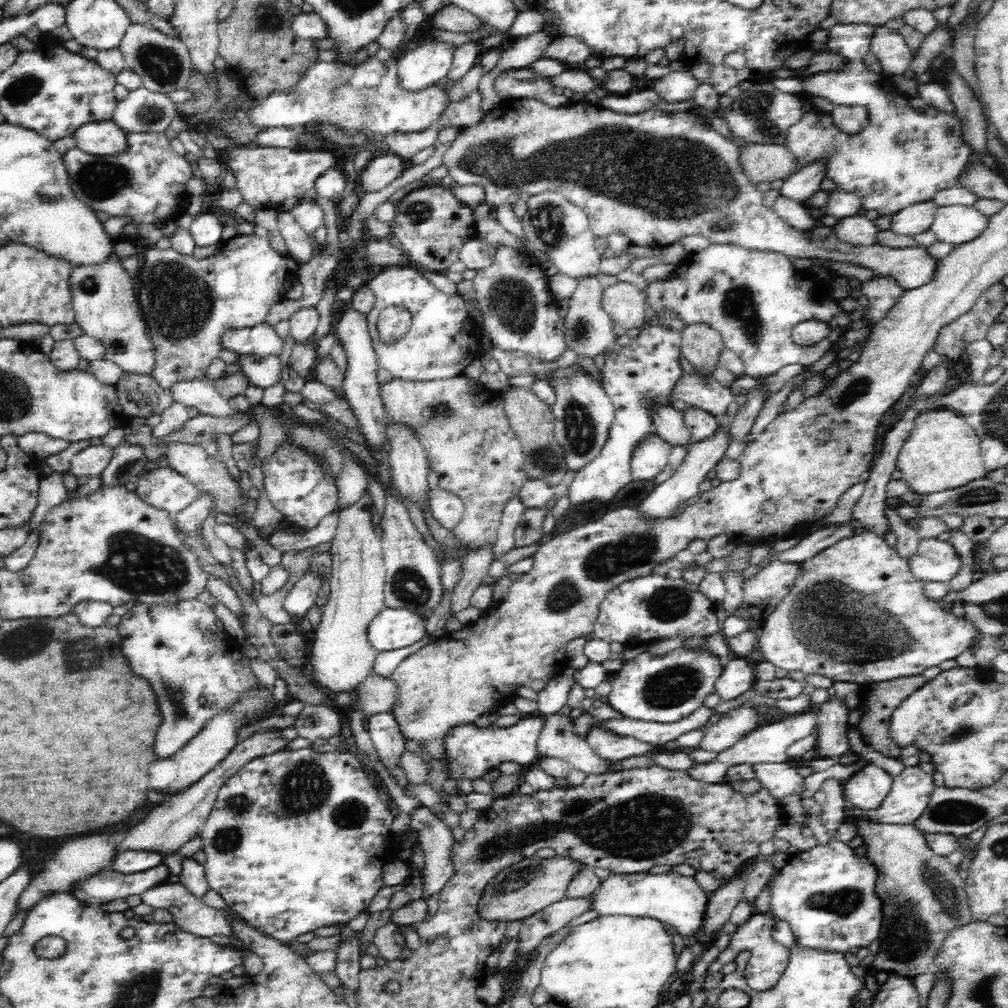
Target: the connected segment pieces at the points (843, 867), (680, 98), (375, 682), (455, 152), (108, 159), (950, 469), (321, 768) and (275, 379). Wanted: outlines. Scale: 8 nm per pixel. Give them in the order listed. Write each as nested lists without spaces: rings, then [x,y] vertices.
[[[831,839],[827,845],[816,845],[804,852],[798,852],[772,877],[767,888],[771,890],[768,914],[776,920],[784,920],[790,925],[794,938],[802,947],[822,949],[828,952],[850,952],[850,948],[867,947],[879,936],[882,926],[882,901],[875,891],[878,870],[866,855],[857,856],[855,848],[847,843]]]
[[[670,71],[666,76],[654,82],[654,91],[660,100],[666,102],[684,102],[694,98],[699,85],[691,71]]]
[[[373,673],[358,684],[360,703],[364,718],[376,714],[376,712],[388,712],[394,704],[395,693],[398,687],[392,677],[383,677]]]
[[[510,98],[501,99],[500,104],[494,108],[490,113],[487,113],[478,124],[475,126],[464,127],[460,130],[458,138],[454,140],[448,154],[444,156],[444,166],[448,166],[450,178],[453,184],[459,186],[482,186],[486,191],[485,202],[492,208],[502,206],[507,203],[507,199],[520,193],[526,193],[530,196],[552,190],[566,196],[568,201],[577,207],[582,208],[588,215],[589,226],[595,238],[607,237],[608,232],[626,232],[626,236],[630,238],[631,245],[651,247],[653,249],[668,246],[668,242],[680,241],[684,236],[704,236],[713,244],[730,244],[740,246],[752,251],[766,251],[766,252],[780,252],[785,256],[793,258],[816,258],[824,259],[827,261],[850,263],[857,267],[870,268],[878,277],[893,278],[898,286],[906,291],[914,288],[920,288],[923,284],[928,284],[936,275],[938,264],[940,260],[932,258],[927,248],[889,248],[888,246],[881,246],[880,244],[872,244],[871,246],[858,247],[851,246],[842,242],[836,235],[834,227],[826,226],[824,224],[818,225],[809,231],[800,231],[792,228],[785,220],[782,220],[777,212],[772,208],[766,208],[762,204],[763,193],[759,192],[754,184],[750,183],[748,176],[743,172],[739,165],[739,157],[741,154],[741,146],[737,146],[734,141],[722,136],[714,130],[708,123],[702,122],[694,114],[686,112],[673,112],[667,114],[662,110],[647,109],[640,113],[621,114],[613,112],[600,106],[596,108],[596,102],[590,101],[570,101],[570,106],[550,106],[544,104],[541,100]]]
[[[127,132],[128,148],[121,155],[90,155],[77,147],[72,148],[63,155],[63,160],[69,175],[72,191],[86,206],[94,211],[102,210],[108,216],[126,216],[129,222],[138,224],[154,224],[158,220],[174,221],[185,212],[189,194],[185,186],[197,175],[195,164],[188,162],[185,156],[178,156],[171,148],[171,141],[162,134],[150,132]]]
[[[936,407],[920,413],[916,418],[916,428],[910,431],[896,462],[910,490],[918,494],[942,492],[985,476],[981,440],[976,434],[965,417],[953,410]]]
[[[309,748],[297,750],[282,749],[264,756],[256,757],[228,778],[217,792],[212,812],[203,824],[200,832],[202,848],[206,853],[204,869],[209,888],[215,890],[226,904],[247,922],[266,936],[287,945],[296,940],[300,934],[312,932],[322,926],[347,925],[360,912],[368,910],[372,898],[378,894],[383,883],[384,856],[389,852],[392,820],[395,815],[389,809],[386,801],[381,799],[378,790],[369,781],[358,756],[350,751],[316,752]]]
[[[242,354],[236,363],[240,364],[240,370],[254,386],[270,388],[280,382],[283,366],[280,358],[276,355],[261,357],[256,354]]]

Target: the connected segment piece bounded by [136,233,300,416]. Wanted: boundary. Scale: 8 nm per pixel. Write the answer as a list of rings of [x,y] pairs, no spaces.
[[[255,233],[237,234],[223,242],[217,254],[203,260],[196,260],[192,255],[179,254],[172,248],[148,248],[136,275],[136,291],[147,331],[154,345],[154,368],[151,369],[150,376],[162,387],[170,389],[175,402],[196,407],[199,413],[210,416],[232,416],[241,413],[229,404],[230,400],[217,392],[213,381],[206,378],[208,366],[214,358],[220,358],[220,352],[224,350],[219,337],[228,330],[254,328],[264,322],[270,309],[285,300],[293,284],[298,282],[299,268],[300,264],[294,258],[278,254],[271,248],[268,239]]]

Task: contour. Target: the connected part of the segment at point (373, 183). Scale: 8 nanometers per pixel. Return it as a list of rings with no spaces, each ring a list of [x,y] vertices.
[[[384,153],[382,156],[374,157],[363,168],[364,172],[360,176],[362,188],[367,193],[381,191],[401,176],[405,164],[404,159],[394,153]]]

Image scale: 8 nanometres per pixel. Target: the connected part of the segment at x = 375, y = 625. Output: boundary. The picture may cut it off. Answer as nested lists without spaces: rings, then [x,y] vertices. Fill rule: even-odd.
[[[385,607],[371,621],[367,639],[376,652],[406,648],[427,635],[425,620],[416,611]]]

